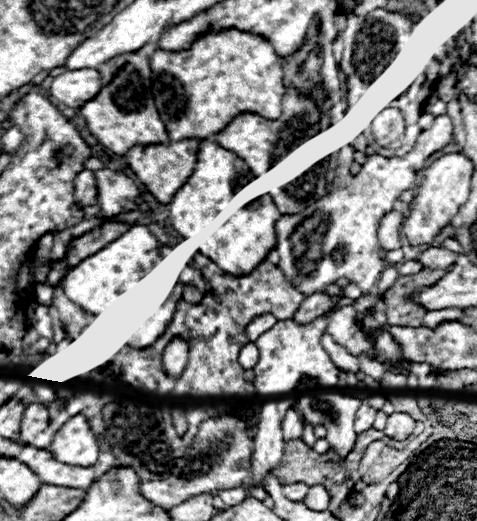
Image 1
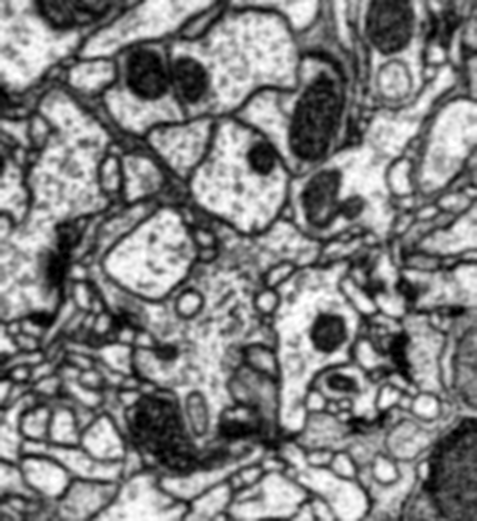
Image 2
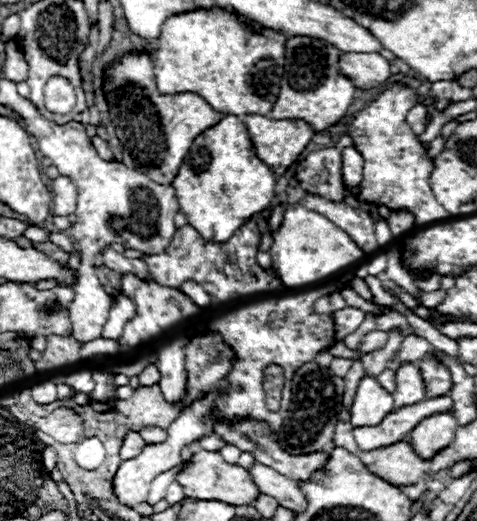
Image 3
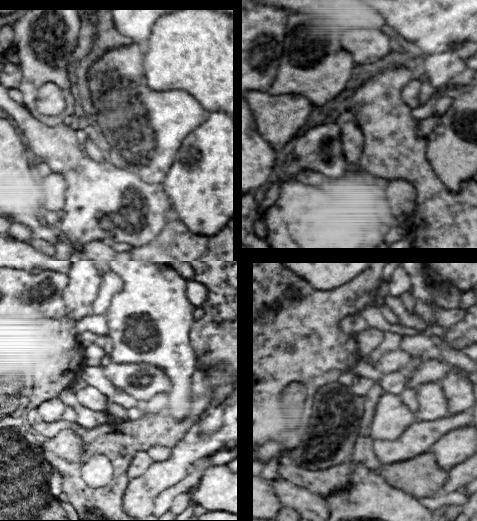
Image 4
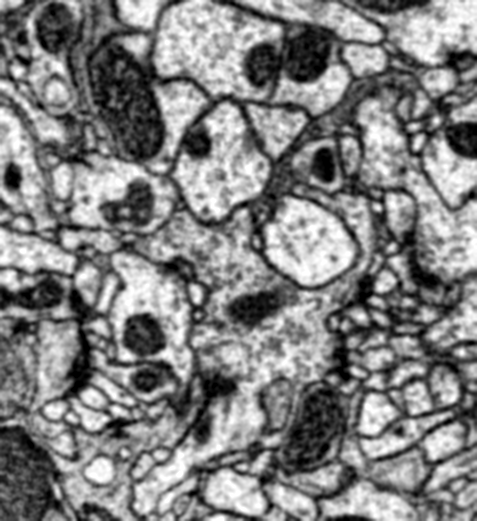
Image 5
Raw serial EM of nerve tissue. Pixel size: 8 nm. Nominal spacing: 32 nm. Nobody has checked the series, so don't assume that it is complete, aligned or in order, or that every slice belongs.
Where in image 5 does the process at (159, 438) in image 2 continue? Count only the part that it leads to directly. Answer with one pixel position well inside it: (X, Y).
(315, 440)

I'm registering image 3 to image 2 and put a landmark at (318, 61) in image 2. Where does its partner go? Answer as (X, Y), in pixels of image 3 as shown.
(134, 70)

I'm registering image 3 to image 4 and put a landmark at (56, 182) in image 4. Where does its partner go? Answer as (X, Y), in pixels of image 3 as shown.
(67, 185)

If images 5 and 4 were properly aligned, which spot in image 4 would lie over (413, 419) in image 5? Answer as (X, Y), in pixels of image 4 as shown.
(427, 421)

